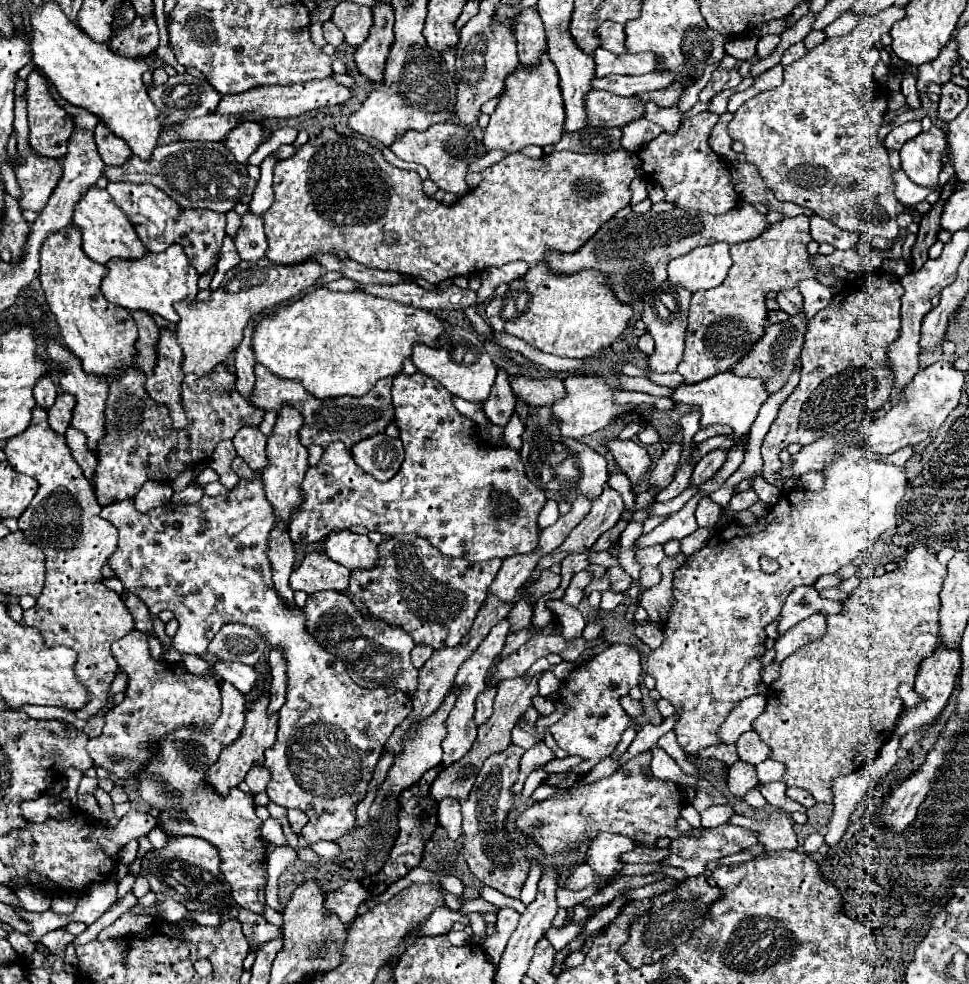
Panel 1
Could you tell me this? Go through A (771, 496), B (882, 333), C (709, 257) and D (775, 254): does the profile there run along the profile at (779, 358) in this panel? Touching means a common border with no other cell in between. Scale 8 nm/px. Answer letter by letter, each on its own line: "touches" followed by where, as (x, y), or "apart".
A: apart
B: touches (804, 340)
C: apart
D: touches (751, 345)

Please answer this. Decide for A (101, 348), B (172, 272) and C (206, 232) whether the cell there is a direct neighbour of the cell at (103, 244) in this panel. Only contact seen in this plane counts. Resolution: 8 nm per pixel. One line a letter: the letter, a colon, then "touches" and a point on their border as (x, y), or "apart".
A: touches (84, 251)
B: touches (127, 258)
C: touches (128, 220)

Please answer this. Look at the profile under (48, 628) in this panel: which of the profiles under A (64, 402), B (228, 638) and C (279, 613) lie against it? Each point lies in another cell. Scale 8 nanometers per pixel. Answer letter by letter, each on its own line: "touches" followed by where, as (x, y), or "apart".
A: touches (50, 426)
B: apart
C: touches (117, 533)

